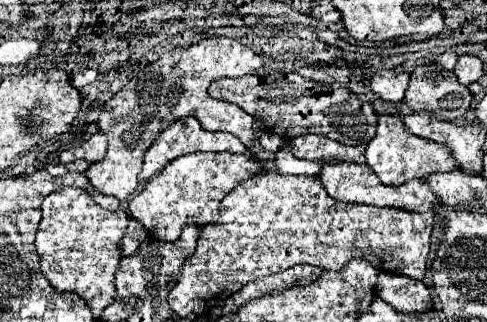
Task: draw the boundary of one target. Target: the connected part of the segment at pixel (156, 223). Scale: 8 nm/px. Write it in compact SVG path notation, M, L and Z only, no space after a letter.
M193 152L169 162L159 176L151 178L145 188L129 200L131 218L139 220L149 236L157 236L159 240L177 240L183 224L189 220L205 226L217 222L219 202L243 180L251 178L259 170L267 170L267 166L259 160L249 160L245 156L237 156L231 152Z

